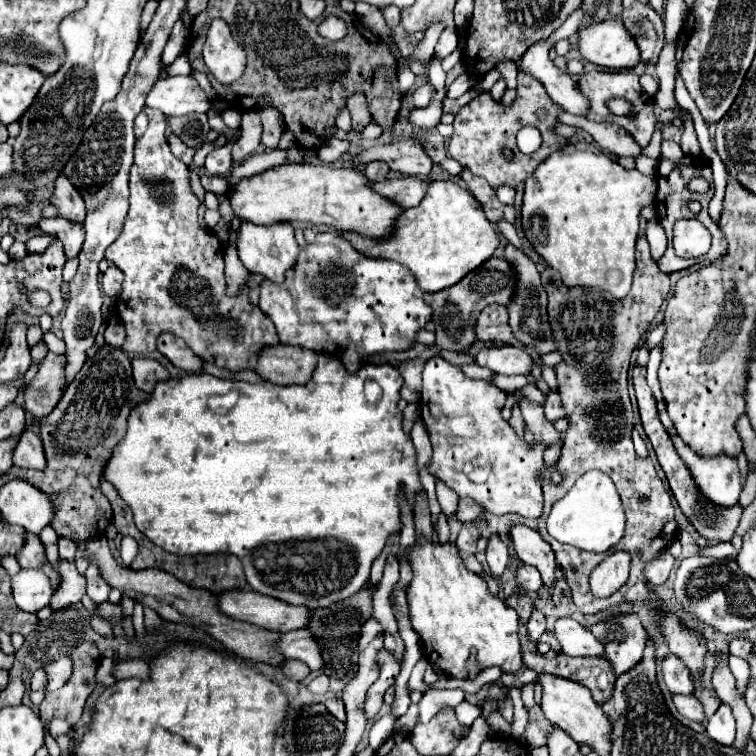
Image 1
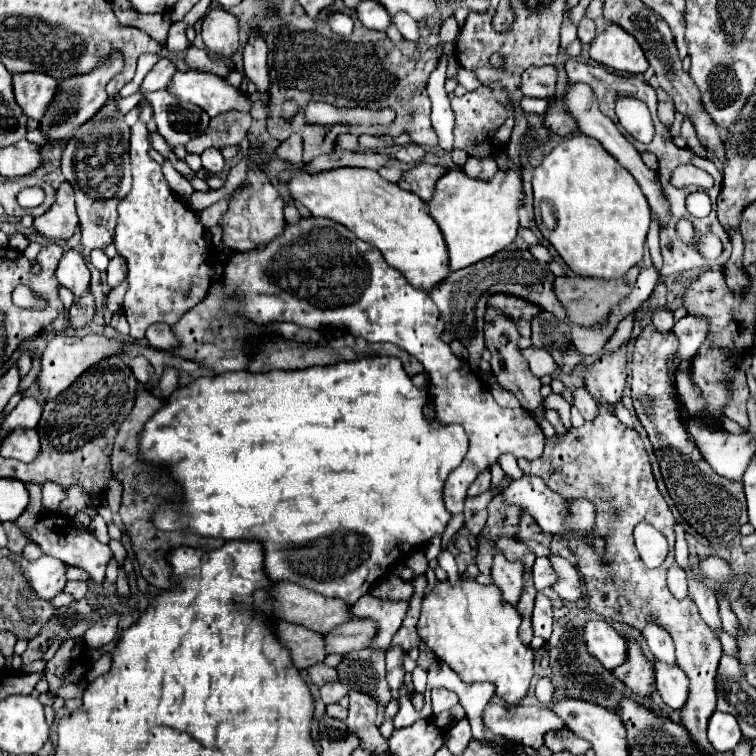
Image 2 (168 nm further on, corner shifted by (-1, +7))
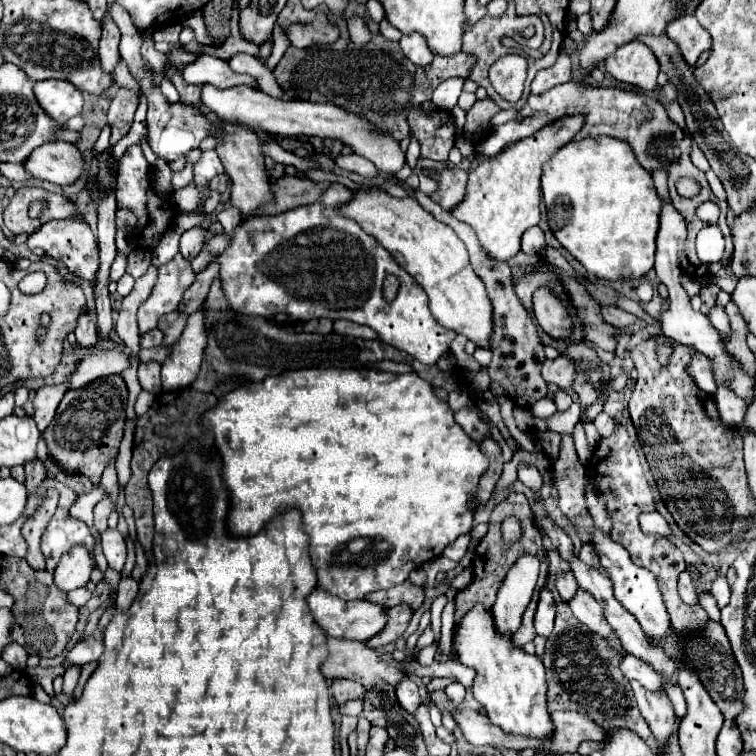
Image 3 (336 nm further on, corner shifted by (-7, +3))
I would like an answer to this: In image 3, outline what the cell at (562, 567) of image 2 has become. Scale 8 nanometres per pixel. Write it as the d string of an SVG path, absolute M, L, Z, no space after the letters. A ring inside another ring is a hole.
M577 588L575 596L569 600L569 608L571 608L573 616L579 622L583 622L591 632L597 632L599 636L607 638L611 642L611 646L621 650L621 644L619 644L617 636L613 634L611 626L607 624L607 620L603 616L603 610L599 608L599 602L589 592L583 592L583 588Z

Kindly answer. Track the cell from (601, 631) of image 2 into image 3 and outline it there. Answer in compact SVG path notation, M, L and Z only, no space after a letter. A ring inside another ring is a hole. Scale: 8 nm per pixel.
M625 654L625 658L621 658L621 662L619 662L619 668L621 668L621 672L627 676L627 680L637 680L637 682L641 682L645 688L655 690L655 692L661 692L661 690L663 690L663 688L661 688L661 678L659 678L659 674L657 674L651 666L647 666L647 664L643 664L641 660L637 660L635 656Z

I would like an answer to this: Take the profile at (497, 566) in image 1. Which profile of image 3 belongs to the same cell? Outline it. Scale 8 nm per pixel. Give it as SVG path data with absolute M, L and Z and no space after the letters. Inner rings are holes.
M521 556L509 568L497 592L497 602L491 608L499 632L515 632L519 628L521 616L533 596L537 574L539 560L535 556Z

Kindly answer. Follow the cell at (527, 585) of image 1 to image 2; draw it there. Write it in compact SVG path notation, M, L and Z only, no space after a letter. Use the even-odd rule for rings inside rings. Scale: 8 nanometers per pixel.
M543 556L543 558L537 558L537 560L535 560L533 578L535 578L535 586L537 586L539 590L549 588L549 586L553 586L553 584L557 582L557 574L555 574L549 558Z

